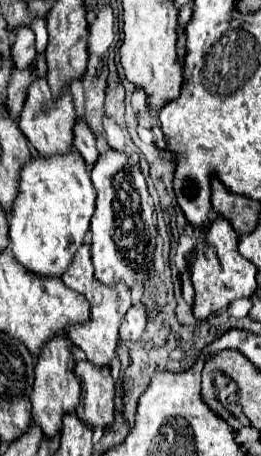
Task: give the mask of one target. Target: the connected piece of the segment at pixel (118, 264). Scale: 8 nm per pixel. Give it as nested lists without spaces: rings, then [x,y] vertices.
[[[108,147],[104,153],[100,153],[92,167],[92,183],[98,191],[96,211],[90,221],[94,275],[106,285],[124,281],[128,287],[132,287],[136,279],[148,279],[156,253],[158,233],[152,217],[154,205],[148,195],[146,179],[142,169],[132,163],[128,153]]]

